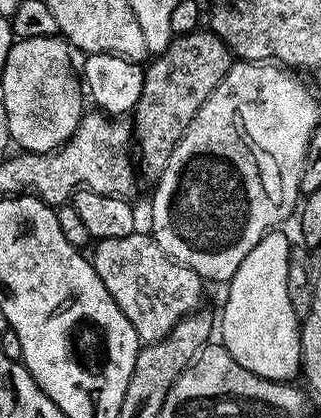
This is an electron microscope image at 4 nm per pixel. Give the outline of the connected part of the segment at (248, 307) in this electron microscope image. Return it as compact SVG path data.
M282 230L268 231L265 237L241 261L237 273L230 279L227 291L227 312L221 315L221 331L223 327L222 346L235 358L237 365L249 369L249 373L260 375L266 379L278 379L280 381L291 381L300 374L303 361L303 350L299 340L301 330L300 316L295 314L293 305L289 301L289 253L293 246L283 236Z

